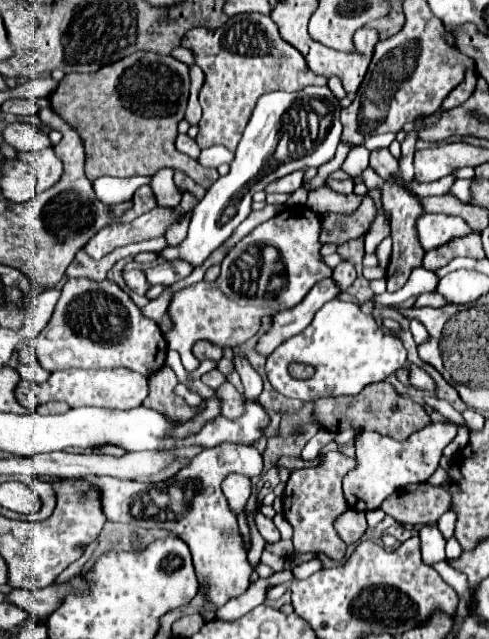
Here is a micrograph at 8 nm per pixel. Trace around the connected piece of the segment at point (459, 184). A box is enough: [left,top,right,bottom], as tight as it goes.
[448,179,470,203]

